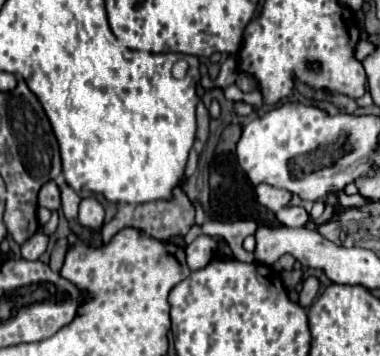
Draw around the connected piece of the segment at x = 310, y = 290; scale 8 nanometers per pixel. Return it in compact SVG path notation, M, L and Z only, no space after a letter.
M306 278L306 280L304 280L304 288L302 288L302 292L300 292L298 304L300 304L302 308L308 308L308 306L314 302L316 294L318 294L318 280L316 280L316 278Z

